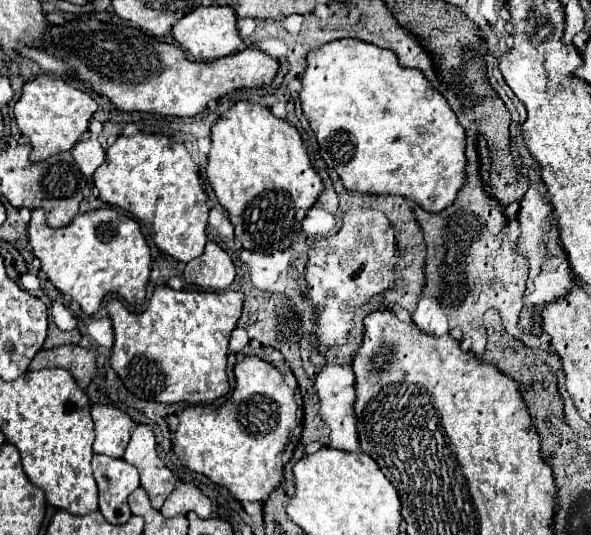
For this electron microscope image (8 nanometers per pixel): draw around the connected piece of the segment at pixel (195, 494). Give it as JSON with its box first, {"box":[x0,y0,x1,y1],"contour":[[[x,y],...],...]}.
{"box":[162,482,210,518],"contour":[[[180,482],[162,506],[162,516],[172,518],[186,512],[196,512],[200,518],[210,518],[210,500],[194,484]]]}

